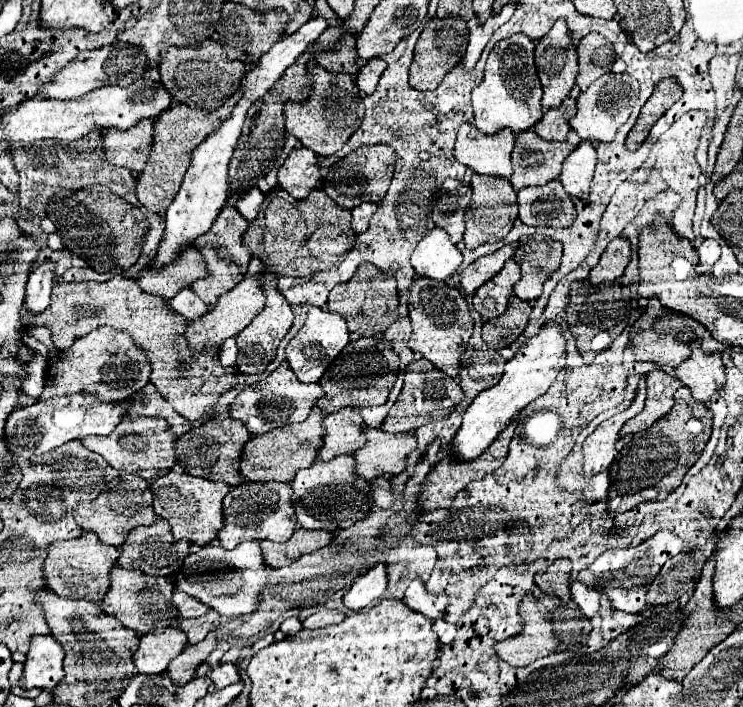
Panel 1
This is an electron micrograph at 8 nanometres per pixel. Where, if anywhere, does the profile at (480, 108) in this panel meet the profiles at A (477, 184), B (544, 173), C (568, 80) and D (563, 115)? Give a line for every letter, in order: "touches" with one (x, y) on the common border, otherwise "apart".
A: apart
B: touches (524, 131)
C: touches (541, 87)
D: touches (539, 120)

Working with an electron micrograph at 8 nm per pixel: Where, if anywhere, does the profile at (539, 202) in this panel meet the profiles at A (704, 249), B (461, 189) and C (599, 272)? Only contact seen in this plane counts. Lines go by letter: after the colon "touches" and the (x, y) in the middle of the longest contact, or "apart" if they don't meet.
A: apart
B: apart
C: apart

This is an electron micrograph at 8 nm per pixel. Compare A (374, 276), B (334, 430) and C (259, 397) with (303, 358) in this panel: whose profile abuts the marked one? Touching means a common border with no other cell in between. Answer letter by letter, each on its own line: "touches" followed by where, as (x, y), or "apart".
A: touches (341, 315)
B: apart
C: touches (297, 376)

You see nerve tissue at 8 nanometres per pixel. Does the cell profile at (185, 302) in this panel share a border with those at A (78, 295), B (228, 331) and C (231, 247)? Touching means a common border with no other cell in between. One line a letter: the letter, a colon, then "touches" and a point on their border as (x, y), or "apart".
A: touches (178, 313)
B: touches (201, 316)
C: touches (200, 297)

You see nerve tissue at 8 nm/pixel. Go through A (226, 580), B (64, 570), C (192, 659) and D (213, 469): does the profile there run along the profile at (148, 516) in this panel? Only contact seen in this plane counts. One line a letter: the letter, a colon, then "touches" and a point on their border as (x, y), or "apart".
A: apart
B: touches (99, 539)
C: apart
D: apart

